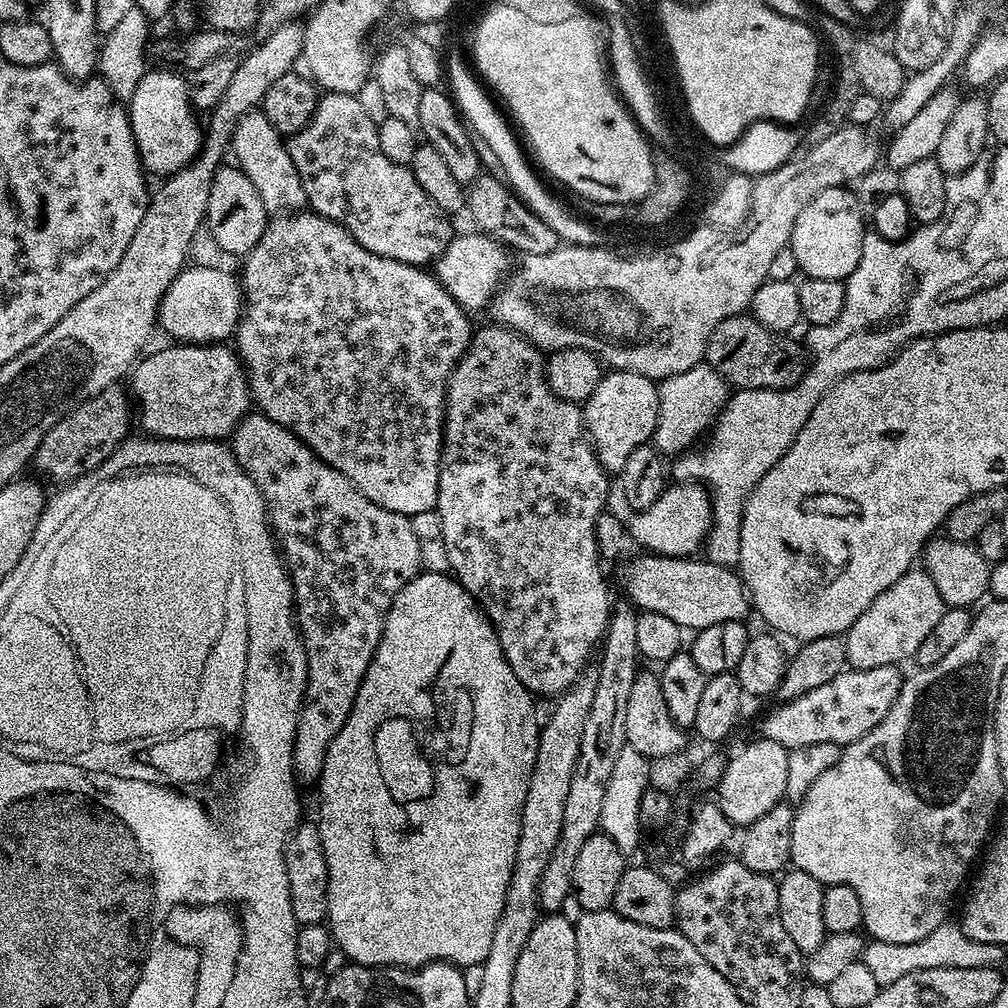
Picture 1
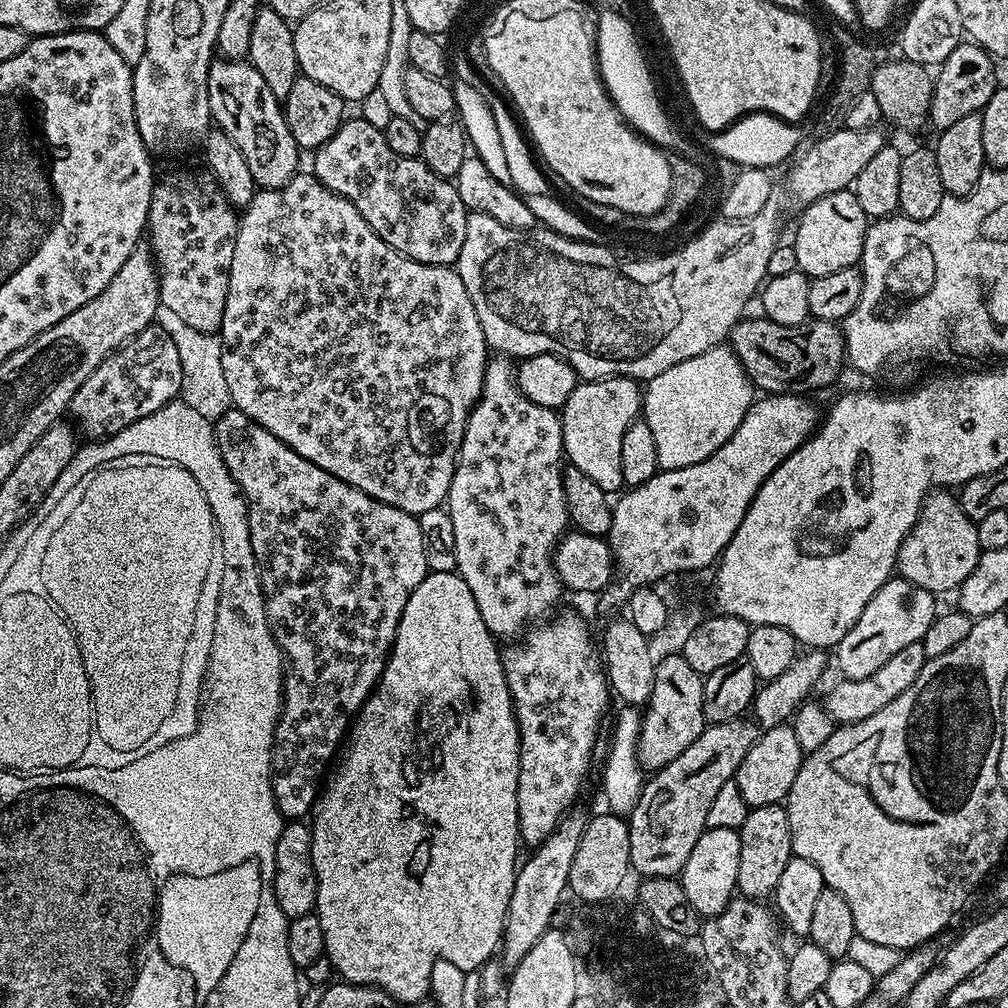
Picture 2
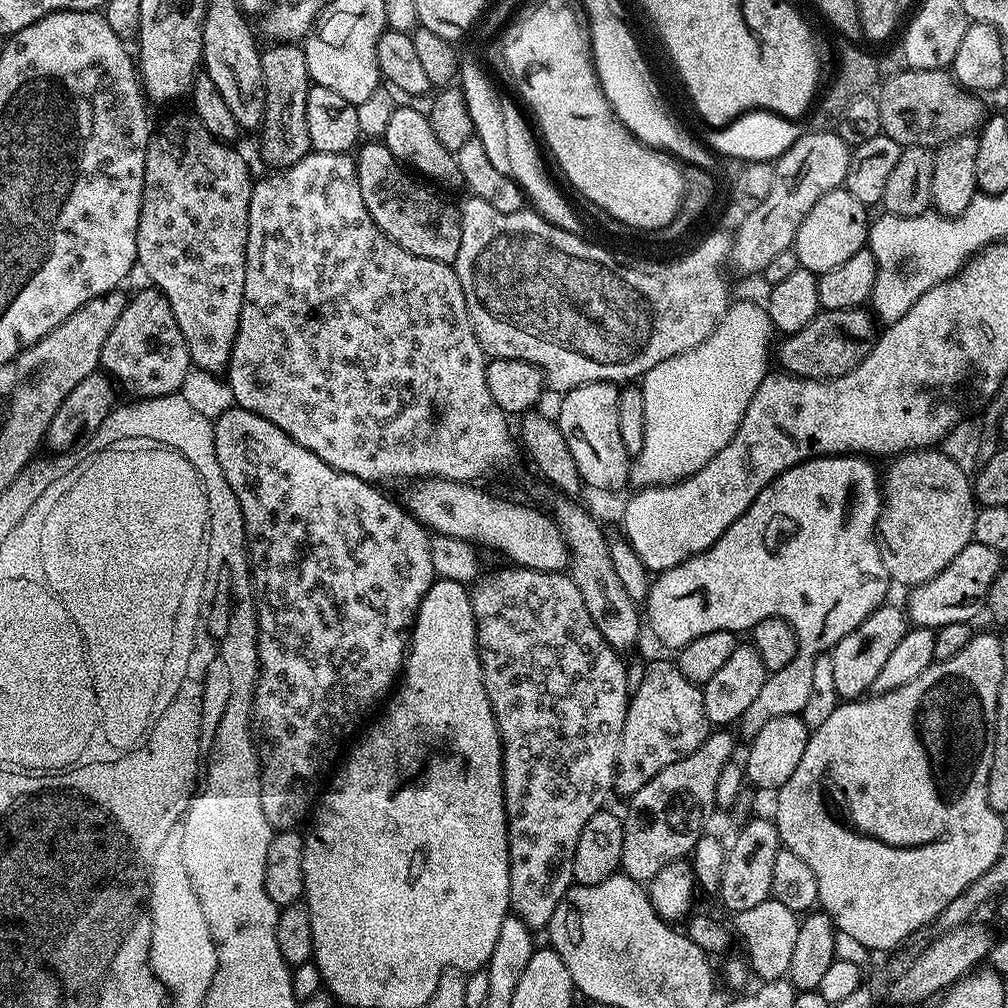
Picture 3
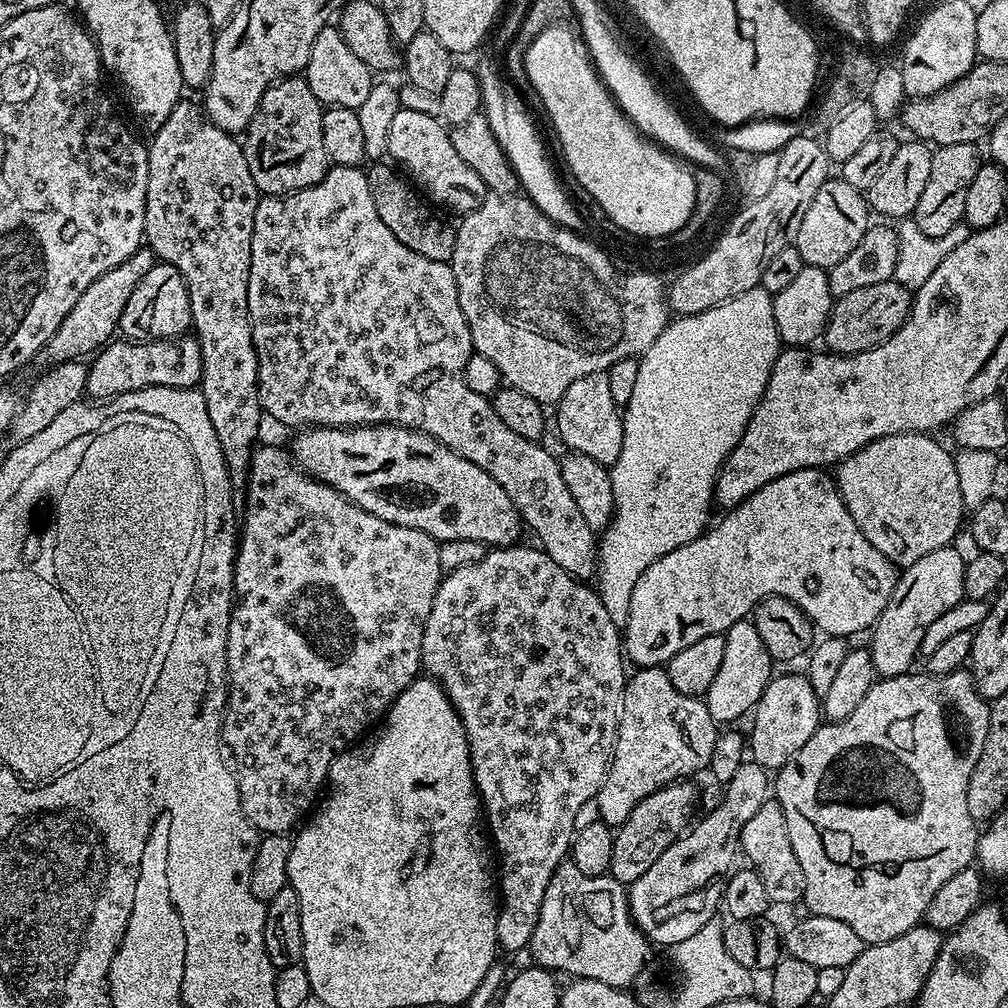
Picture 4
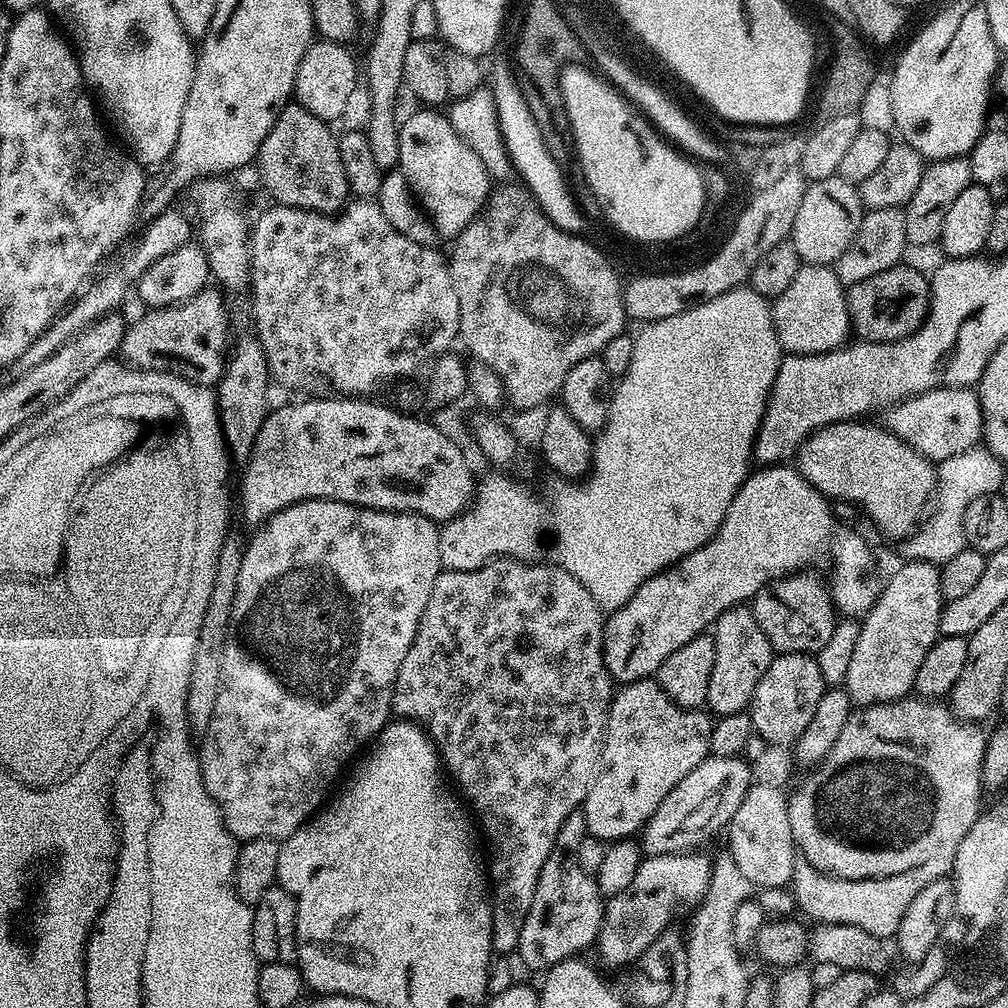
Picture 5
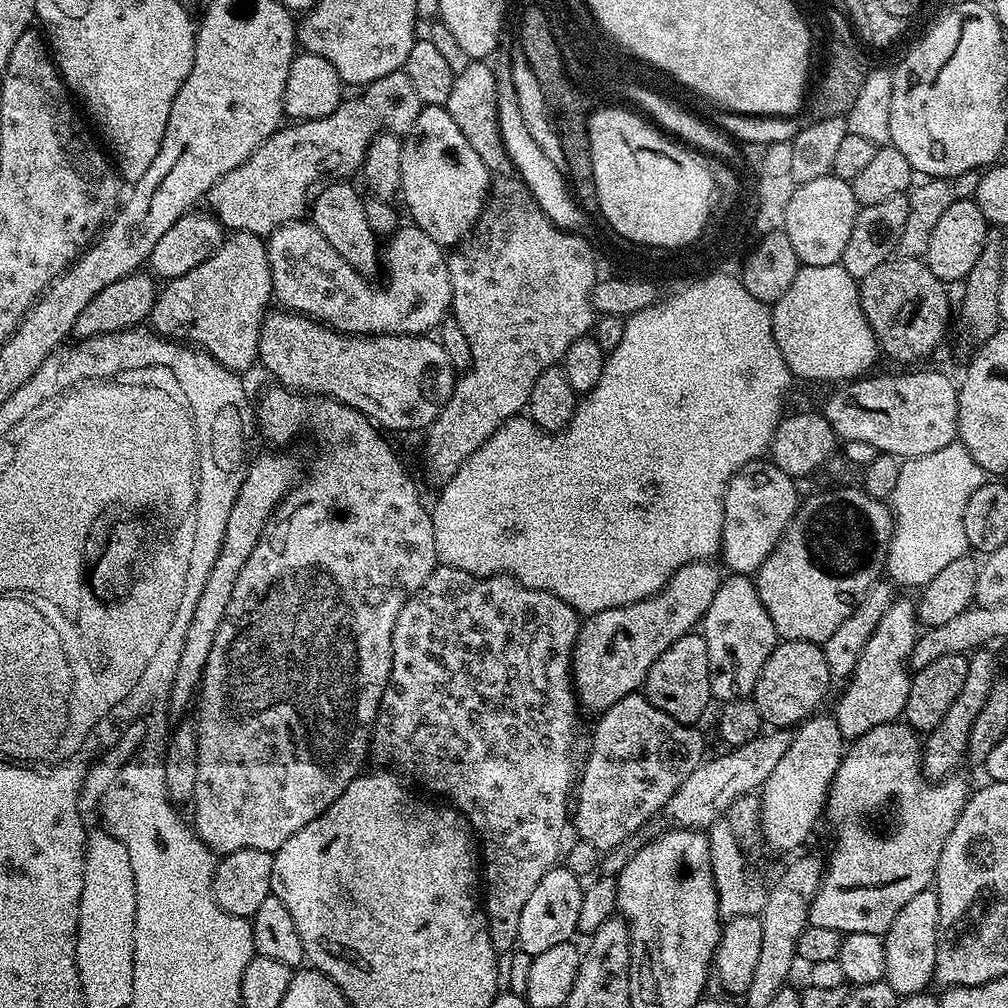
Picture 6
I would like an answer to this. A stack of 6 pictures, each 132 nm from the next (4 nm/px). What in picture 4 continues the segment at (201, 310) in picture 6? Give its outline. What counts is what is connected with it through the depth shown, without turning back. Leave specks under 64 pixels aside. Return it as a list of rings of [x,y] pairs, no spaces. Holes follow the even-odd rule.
[[[185,334],[171,340],[143,342],[116,338],[91,357],[84,391],[93,401],[107,402],[116,396],[143,388],[196,388],[201,374],[202,350],[195,335]]]

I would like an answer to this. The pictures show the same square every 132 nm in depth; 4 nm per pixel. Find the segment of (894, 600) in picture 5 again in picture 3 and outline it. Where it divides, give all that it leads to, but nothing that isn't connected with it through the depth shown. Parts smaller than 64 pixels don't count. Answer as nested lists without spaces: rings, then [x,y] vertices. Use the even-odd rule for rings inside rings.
[[[975,542],[967,544],[951,562],[926,582],[915,585],[908,596],[906,620],[909,625],[918,628],[941,628],[944,624],[952,624],[955,620],[971,621],[976,607],[981,607],[988,593],[988,586],[1001,569],[1001,553],[990,550],[990,546],[982,546]]]

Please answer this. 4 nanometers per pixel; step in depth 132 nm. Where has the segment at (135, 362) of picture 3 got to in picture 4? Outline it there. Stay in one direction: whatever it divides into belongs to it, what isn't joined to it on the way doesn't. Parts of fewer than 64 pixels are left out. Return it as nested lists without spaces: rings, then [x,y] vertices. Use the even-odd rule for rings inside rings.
[[[153,263],[146,278],[134,286],[134,294],[130,294],[130,302],[126,302],[126,310],[122,310],[119,335],[133,342],[171,340],[185,335],[191,326],[190,294],[182,274],[178,274],[178,270],[169,264]]]

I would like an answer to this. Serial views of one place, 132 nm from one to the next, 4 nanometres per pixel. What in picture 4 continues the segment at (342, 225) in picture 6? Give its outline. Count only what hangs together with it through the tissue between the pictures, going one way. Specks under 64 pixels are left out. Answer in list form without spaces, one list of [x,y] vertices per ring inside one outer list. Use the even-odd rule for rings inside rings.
[[[303,75],[285,76],[262,94],[262,102],[242,136],[246,166],[254,177],[254,186],[264,196],[286,196],[322,182],[330,161],[322,146],[324,108],[314,98]]]

